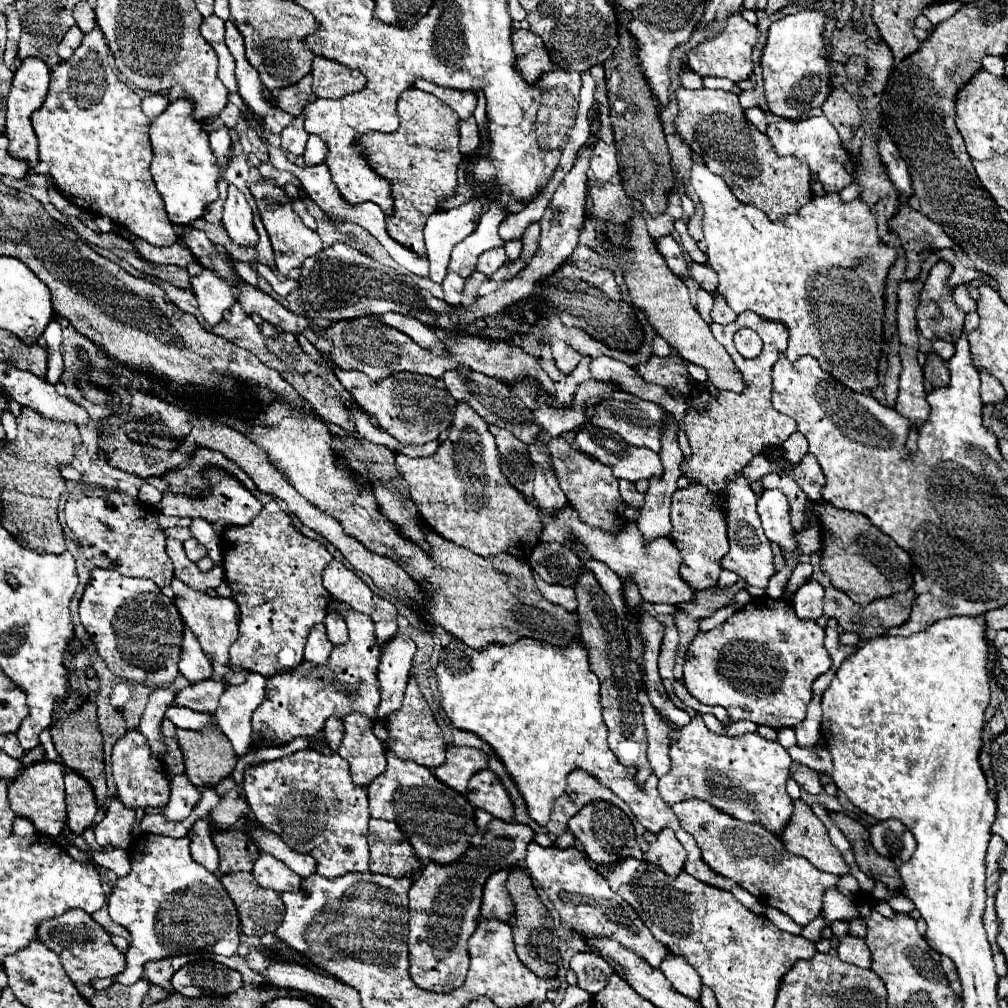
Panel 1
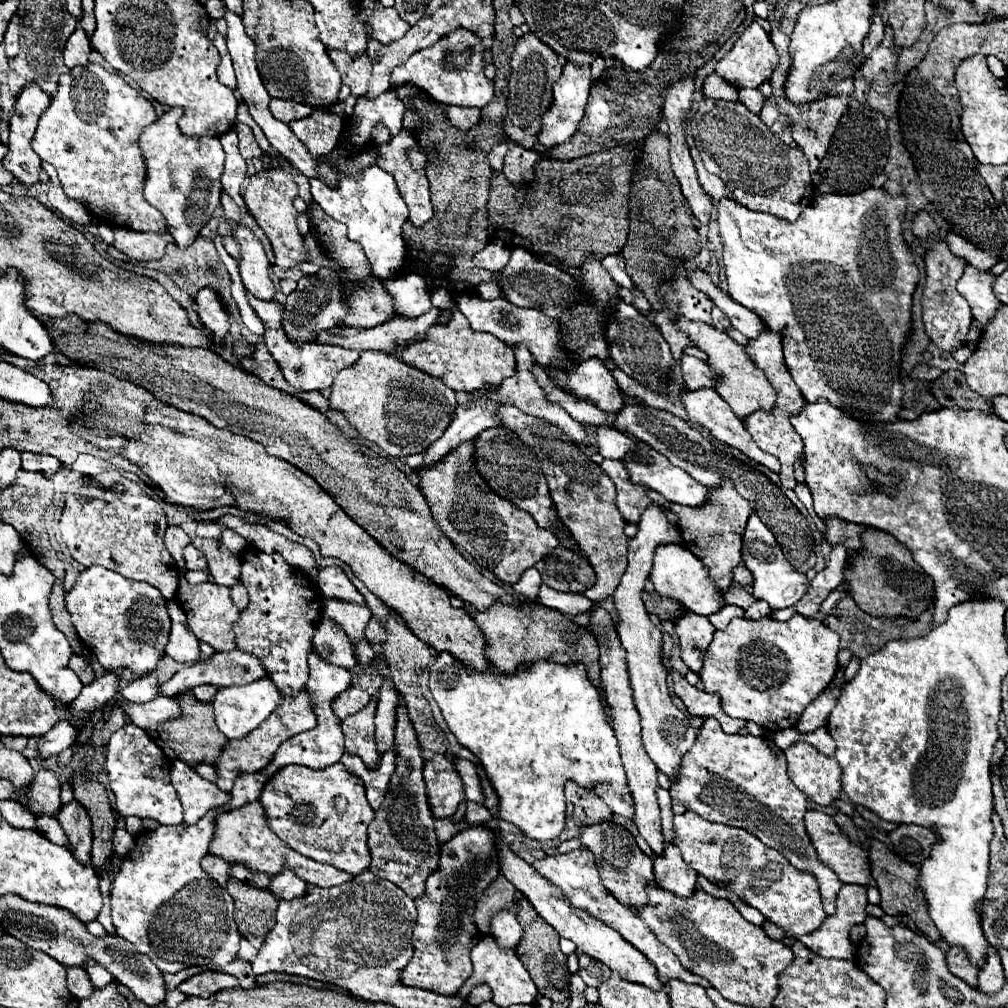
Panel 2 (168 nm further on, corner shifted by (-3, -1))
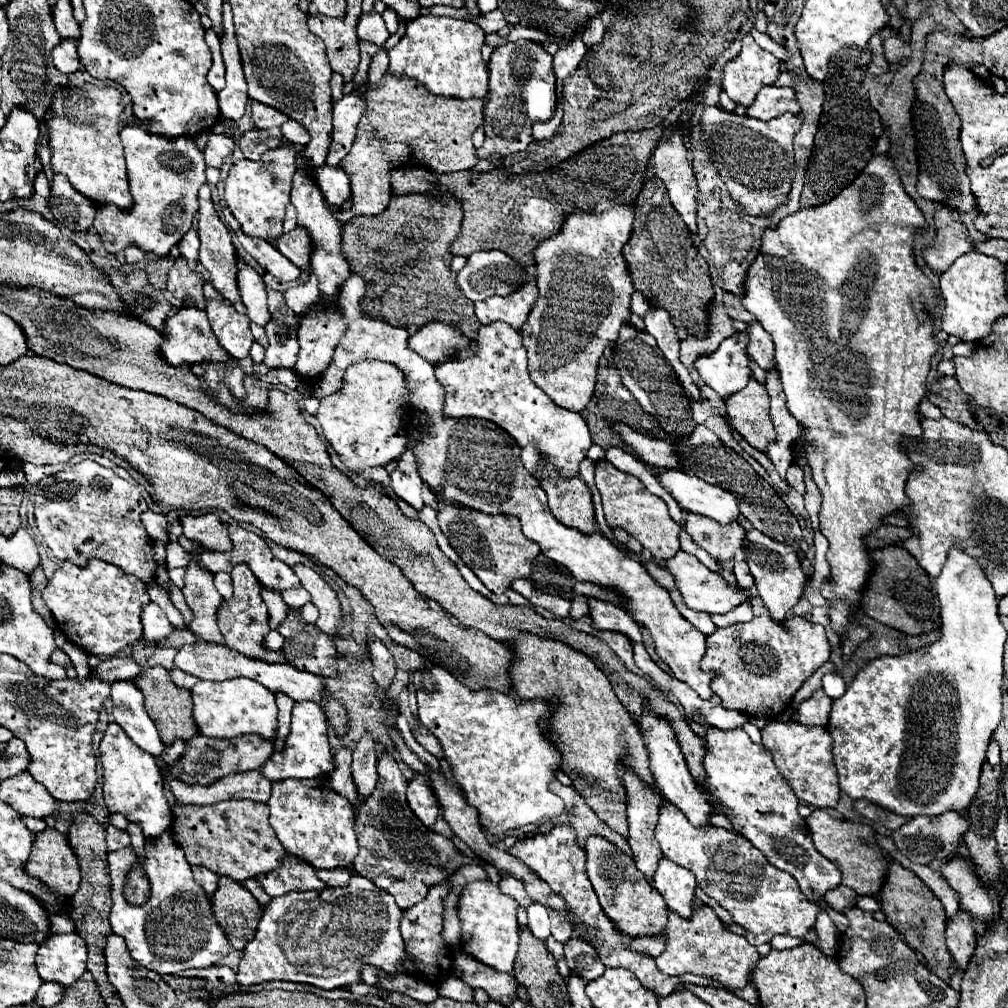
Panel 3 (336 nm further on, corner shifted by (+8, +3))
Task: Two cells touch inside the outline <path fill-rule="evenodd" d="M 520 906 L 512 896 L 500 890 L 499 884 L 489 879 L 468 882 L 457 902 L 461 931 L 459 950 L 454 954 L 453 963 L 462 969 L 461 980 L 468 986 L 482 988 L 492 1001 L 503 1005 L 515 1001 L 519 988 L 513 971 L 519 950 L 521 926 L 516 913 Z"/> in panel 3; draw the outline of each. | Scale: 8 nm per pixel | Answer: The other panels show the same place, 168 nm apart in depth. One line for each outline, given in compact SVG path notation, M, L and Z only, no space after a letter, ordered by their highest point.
M489 879L468 882L457 902L458 919L461 925L459 950L498 972L513 974L519 950L521 926L516 919L516 913L520 906L512 896L500 890L499 884Z
M461 950L454 954L453 963L462 969L461 980L473 989L485 990L492 1001L503 1005L515 1001L519 985L513 974L498 972L487 964L472 959L472 956L465 955Z

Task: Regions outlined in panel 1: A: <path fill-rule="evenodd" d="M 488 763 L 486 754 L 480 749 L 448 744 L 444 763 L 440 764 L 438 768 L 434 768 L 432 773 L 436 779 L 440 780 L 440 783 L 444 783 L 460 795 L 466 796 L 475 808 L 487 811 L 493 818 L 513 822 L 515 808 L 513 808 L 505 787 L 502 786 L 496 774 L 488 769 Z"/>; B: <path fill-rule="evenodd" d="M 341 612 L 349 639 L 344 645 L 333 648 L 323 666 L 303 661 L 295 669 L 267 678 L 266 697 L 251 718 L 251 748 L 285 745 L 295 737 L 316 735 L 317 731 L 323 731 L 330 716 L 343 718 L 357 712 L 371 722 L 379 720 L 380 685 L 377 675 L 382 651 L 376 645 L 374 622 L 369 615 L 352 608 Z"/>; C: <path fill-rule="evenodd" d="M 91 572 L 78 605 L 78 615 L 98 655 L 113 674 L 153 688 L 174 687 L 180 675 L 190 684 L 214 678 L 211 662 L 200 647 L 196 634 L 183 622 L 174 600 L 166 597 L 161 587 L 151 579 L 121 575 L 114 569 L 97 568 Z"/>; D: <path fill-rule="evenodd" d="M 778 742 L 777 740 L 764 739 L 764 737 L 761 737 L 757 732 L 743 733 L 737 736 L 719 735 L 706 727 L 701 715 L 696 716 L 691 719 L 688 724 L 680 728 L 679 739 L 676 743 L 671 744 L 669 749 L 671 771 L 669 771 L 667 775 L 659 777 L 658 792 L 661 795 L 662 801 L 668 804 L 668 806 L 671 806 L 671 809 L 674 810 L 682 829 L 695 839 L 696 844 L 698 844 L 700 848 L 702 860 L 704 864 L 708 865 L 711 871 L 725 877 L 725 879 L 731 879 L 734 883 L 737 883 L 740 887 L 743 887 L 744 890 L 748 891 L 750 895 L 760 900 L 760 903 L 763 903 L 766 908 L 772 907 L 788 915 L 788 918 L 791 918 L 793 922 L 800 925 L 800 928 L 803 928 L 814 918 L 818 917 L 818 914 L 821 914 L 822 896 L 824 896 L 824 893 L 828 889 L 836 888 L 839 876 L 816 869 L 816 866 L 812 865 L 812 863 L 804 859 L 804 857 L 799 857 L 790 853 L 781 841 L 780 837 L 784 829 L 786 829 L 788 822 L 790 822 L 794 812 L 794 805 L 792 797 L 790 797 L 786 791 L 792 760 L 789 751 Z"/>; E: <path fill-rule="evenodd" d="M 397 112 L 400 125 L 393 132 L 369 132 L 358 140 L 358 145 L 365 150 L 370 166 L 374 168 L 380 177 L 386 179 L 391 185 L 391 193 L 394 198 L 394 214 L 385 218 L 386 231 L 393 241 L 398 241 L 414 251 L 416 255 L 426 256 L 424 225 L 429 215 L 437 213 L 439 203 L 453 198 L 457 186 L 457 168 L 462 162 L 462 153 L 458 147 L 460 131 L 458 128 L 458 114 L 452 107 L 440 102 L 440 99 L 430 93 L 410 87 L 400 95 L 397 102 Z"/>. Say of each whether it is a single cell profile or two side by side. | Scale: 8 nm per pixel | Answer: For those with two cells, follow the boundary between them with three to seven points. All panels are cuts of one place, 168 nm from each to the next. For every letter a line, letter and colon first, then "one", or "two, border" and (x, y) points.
A: two, border (487, 768), (480, 768), (469, 779), (465, 795)
B: one
C: two, border (183, 622), (182, 640), (177, 662), (177, 669), (180, 674)
D: two, border (671, 806), (686, 798), (701, 798), (734, 818), (759, 822), (779, 837)
E: one

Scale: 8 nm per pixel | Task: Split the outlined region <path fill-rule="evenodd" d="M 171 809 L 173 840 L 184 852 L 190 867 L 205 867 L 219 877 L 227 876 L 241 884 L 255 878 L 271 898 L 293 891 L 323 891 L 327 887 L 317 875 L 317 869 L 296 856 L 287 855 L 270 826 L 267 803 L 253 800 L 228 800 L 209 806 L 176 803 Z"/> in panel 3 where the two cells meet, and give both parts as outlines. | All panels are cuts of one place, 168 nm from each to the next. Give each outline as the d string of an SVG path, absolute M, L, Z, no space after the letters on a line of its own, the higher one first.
M228 800L209 806L176 803L171 809L173 840L176 841L177 847L184 852L184 857L190 867L205 867L219 877L227 876L242 884L248 878L255 878L257 875L276 869L278 863L287 855L284 846L280 840L277 840L276 833L270 826L267 803L253 800Z
M291 855L284 856L276 869L257 875L255 880L271 898L293 891L323 891L327 887L317 875L317 869Z

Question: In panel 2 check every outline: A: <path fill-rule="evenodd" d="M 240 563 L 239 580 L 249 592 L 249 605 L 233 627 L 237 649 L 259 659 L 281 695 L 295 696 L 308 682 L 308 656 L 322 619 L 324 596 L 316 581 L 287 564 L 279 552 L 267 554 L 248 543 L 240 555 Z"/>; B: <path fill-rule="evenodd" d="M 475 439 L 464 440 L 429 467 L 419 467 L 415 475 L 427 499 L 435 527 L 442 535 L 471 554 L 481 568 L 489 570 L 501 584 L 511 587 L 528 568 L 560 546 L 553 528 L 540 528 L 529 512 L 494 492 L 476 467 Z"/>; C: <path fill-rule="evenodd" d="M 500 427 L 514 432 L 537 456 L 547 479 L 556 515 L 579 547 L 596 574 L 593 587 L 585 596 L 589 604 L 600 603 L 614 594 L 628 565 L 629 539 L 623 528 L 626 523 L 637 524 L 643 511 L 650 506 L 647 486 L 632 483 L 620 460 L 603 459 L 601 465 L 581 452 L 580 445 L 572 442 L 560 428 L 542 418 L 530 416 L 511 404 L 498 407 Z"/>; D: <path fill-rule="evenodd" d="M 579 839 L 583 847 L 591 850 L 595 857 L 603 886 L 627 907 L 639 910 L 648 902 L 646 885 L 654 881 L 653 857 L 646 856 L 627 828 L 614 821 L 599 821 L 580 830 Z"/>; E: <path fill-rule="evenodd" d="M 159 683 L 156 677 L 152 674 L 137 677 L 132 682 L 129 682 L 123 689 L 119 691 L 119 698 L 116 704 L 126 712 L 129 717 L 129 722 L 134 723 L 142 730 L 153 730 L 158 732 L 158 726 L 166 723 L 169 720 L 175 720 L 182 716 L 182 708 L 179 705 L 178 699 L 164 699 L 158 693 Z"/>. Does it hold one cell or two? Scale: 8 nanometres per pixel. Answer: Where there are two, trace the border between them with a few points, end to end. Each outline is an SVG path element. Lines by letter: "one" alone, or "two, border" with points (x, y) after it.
A: one
B: one
C: two, border (601, 465), (602, 470), (614, 484), (616, 508), (626, 522)
D: one
E: two, border (157, 694), (145, 702), (132, 702), (121, 697), (119, 698)

